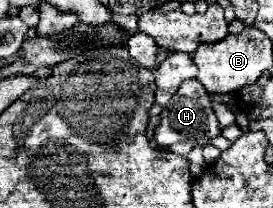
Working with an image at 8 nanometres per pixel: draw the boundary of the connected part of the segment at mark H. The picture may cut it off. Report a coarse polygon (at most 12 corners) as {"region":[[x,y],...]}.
{"region":[[185,80],[161,112],[155,142],[205,146],[221,134],[211,96]]}

